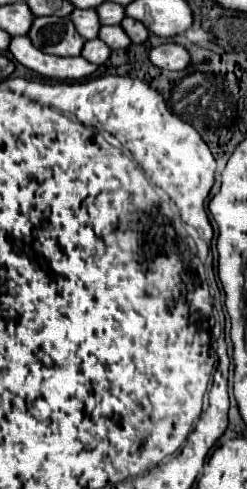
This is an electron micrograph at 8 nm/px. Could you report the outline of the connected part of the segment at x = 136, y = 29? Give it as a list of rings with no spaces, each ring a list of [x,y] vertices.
[[[126,17],[120,27],[124,29],[124,33],[128,33],[132,43],[144,43],[148,39],[148,29],[144,29],[144,25],[140,25],[140,21],[132,21],[130,17]]]

